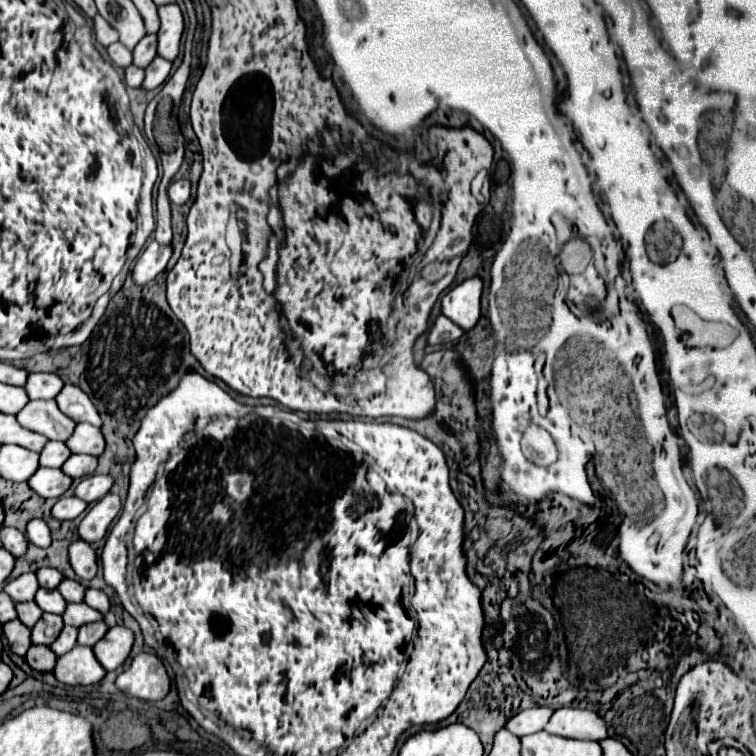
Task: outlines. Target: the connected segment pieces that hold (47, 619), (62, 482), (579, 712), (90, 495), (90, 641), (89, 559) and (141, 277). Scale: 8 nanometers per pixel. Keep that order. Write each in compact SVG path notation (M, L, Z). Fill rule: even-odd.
M44 613L40 617L40 621L30 629L30 641L32 645L50 645L56 635L62 631L62 619L60 615L52 615L52 613Z
M40 467L28 479L30 489L36 495L40 495L42 499L62 497L62 493L70 487L70 483L72 483L72 479L68 479L68 475L64 475L60 469L46 469L46 467Z
M572 707L556 709L550 721L546 723L544 731L560 737L592 739L592 741L600 741L608 737L604 721L596 713L586 709L572 709Z
M92 475L82 479L76 487L74 487L74 495L86 503L94 503L98 499L102 499L112 487L112 477L108 475Z
M102 621L86 623L78 629L78 645L94 645L96 641L100 641L104 637L106 631L108 631L108 627Z
M74 541L68 547L68 561L80 581L90 581L96 575L96 555L86 541Z
M150 243L140 253L140 257L136 259L134 269L130 271L130 279L134 281L134 285L142 287L142 285L150 283L160 271L164 271L170 255L172 255L172 247L170 245L160 247L158 243Z

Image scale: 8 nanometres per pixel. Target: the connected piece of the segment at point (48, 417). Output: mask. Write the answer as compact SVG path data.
M30 401L28 407L20 409L16 413L16 421L34 433L44 435L46 439L54 441L66 441L68 435L74 431L74 421L64 417L64 413L58 411L54 401Z

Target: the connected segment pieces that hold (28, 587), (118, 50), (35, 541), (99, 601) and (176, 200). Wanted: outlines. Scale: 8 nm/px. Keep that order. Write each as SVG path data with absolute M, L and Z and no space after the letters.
M22 573L20 577L16 577L14 581L8 581L4 585L4 593L12 599L12 601L32 601L32 593L36 593L36 577L34 573Z
M112 43L106 47L106 53L110 57L110 61L116 65L116 67L128 67L132 63L132 57L130 57L130 49L124 49L120 43Z
M32 519L26 525L26 535L32 545L36 547L48 547L50 545L50 529L44 523L44 519Z
M86 589L86 593L84 593L84 603L86 603L88 607L100 611L100 613L106 613L106 611L110 609L108 597L106 597L102 591L98 591L98 589Z
M176 181L168 189L168 197L174 205L184 205L190 197L190 181Z

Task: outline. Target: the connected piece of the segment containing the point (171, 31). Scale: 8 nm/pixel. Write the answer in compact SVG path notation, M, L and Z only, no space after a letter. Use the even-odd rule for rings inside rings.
M174 3L162 5L158 7L158 17L160 17L160 29L156 33L158 37L156 53L166 61L174 61L180 49L180 35L184 29L180 7Z

